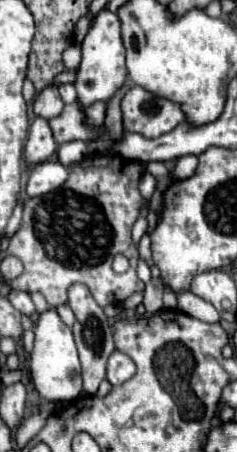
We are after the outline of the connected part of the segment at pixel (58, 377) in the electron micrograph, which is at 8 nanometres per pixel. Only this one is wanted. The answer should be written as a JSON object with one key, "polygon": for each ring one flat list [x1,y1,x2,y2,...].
{"polygon":[[54,309,40,315,40,321,36,325,36,341,32,349,32,361,30,361,30,373,34,387,38,395,44,401,72,401,82,391,82,375,80,375,80,361,78,351,72,339,70,327,66,327]]}

